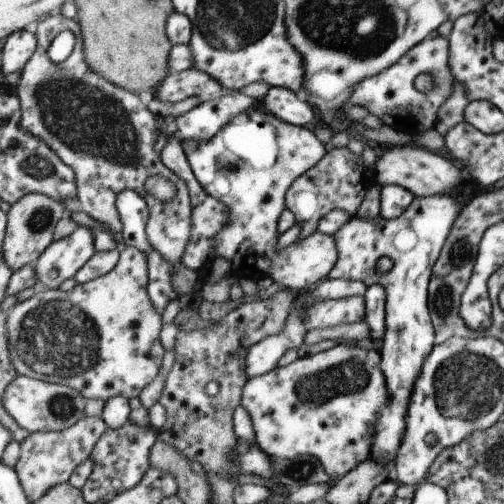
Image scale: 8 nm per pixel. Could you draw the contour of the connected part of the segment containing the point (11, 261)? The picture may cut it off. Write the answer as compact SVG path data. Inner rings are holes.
M32 193L25 195L16 203L10 205L6 212L6 225L4 237L1 243L1 256L3 262L13 271L24 267L27 264L33 264L40 255L43 254L53 240L53 228L61 218L65 210L64 201L57 202L53 198L43 194Z

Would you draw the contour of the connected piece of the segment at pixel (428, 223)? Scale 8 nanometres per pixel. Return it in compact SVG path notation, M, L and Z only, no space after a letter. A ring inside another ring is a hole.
M466 179L465 184L459 186L459 190L449 192L449 194L437 194L425 196L423 198L414 197L412 203L397 217L385 220L383 216L375 216L371 220L364 217L350 216L349 220L332 235L336 245L336 264L328 272L330 279L341 277L345 280L361 281L365 286L380 284L384 288L387 302L384 303L385 332L381 343L381 372L386 378L388 386L389 400L385 400L385 408L381 408L380 415L377 416L376 438L373 439L372 448L368 458L381 462L394 462L397 448L401 444L403 432L405 432L405 414L407 414L407 402L411 396L411 388L415 378L421 372L421 364L427 358L435 344L435 329L432 327L427 308L427 285L431 276L431 269L437 260L439 251L447 238L447 233L451 230L455 218L459 212L463 211L474 195L480 189L470 180ZM385 256L391 260L393 266L389 272L379 274L375 270L375 262Z

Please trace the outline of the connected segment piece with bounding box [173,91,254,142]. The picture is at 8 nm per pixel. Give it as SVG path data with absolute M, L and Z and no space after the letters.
M234 91L215 100L200 102L189 112L173 119L176 134L181 140L205 142L241 112L252 108L253 101L249 96Z

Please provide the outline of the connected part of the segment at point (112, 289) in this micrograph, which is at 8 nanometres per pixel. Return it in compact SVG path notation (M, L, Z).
M136 248L121 250L120 262L105 275L76 284L65 292L48 289L19 301L6 311L12 364L17 374L37 380L63 384L77 390L83 398L97 400L114 396L135 398L149 384L161 364L161 344L157 340L161 318L147 294L147 258Z

